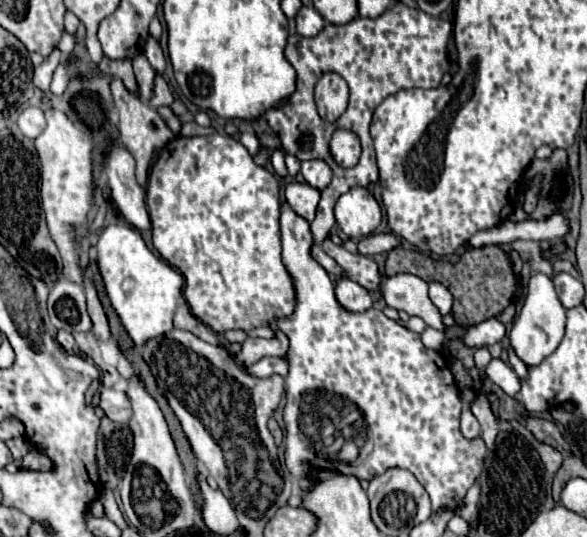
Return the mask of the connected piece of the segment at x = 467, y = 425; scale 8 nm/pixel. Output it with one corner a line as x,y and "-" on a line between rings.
468,407
462,411
462,435
466,439
474,439
480,435
480,425

